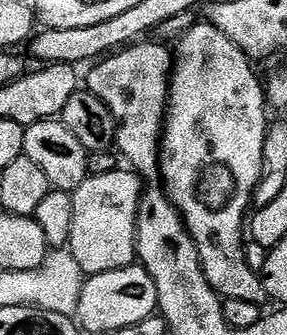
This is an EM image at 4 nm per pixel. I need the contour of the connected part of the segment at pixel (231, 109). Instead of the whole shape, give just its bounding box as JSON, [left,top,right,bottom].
[160,20,268,304]

